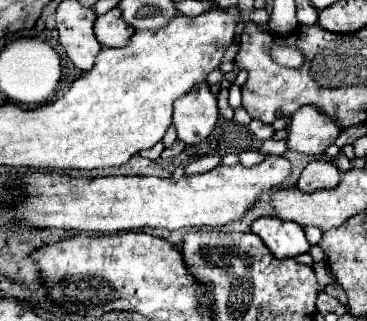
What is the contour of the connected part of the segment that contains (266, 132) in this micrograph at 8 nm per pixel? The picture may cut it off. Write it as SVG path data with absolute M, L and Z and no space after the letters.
M253 119L253 121L249 123L249 129L251 129L251 133L253 133L257 139L261 139L261 141L271 139L271 137L275 135L273 125L265 125L265 123L261 123L259 119Z

